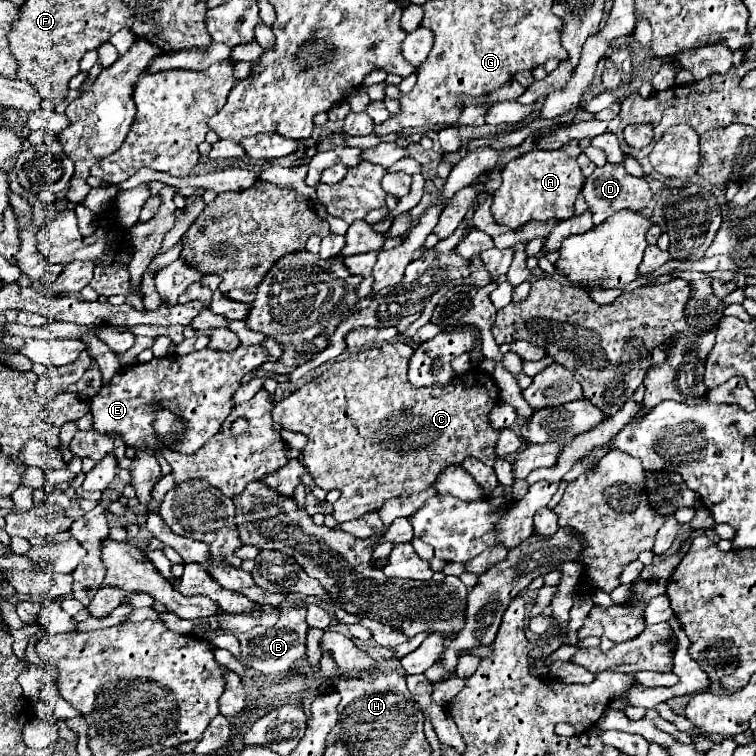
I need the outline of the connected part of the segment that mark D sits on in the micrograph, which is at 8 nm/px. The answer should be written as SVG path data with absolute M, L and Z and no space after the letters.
M607 163L605 167L597 167L587 179L585 179L585 185L583 185L583 191L581 191L589 203L589 209L593 211L593 221L605 221L609 215L621 211L621 209L631 209L631 211L641 211L649 205L653 193L649 189L649 183L645 179L639 179L639 177L633 177L629 175L621 165L613 165L613 163Z

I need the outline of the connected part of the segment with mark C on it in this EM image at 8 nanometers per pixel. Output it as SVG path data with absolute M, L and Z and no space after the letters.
M403 341L353 353L333 361L321 377L305 383L273 409L273 419L281 421L283 429L307 435L307 445L301 453L315 483L325 491L341 491L339 501L333 503L333 517L339 523L379 511L391 497L403 497L431 487L445 467L461 465L467 457L475 457L491 467L497 459L493 449L499 429L489 425L489 411L500 400L493 377L481 369L469 369L463 375L455 375L449 385L417 389L407 379L409 359L411 345Z

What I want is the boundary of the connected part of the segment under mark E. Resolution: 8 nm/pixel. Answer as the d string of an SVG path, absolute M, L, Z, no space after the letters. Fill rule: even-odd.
M263 345L237 347L231 353L223 351L195 351L189 355L171 355L153 359L149 363L135 363L117 371L107 385L101 385L99 393L91 399L93 429L101 435L121 435L127 447L135 449L131 465L131 485L137 491L137 499L147 505L151 501L153 485L163 477L157 455L161 449L177 449L179 453L195 453L215 433L233 409L233 395L241 385L241 379L253 369L267 363L267 349ZM155 405L171 411L175 417L187 421L185 433L177 437L165 437L161 443L155 437L153 415ZM147 407L147 409L139 409Z

